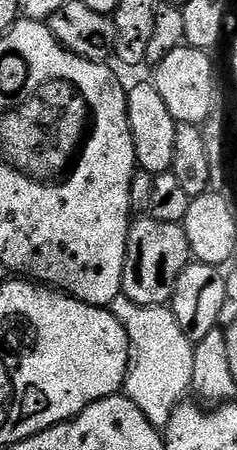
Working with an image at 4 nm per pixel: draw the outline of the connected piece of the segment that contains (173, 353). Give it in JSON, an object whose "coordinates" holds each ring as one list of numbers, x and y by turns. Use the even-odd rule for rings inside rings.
{"coordinates":[[122,296,113,301,111,309,127,332,131,351,123,393,153,426,164,428,171,420,173,409,181,405,193,385,194,343,190,342,183,328,179,328,168,305,140,306]]}

